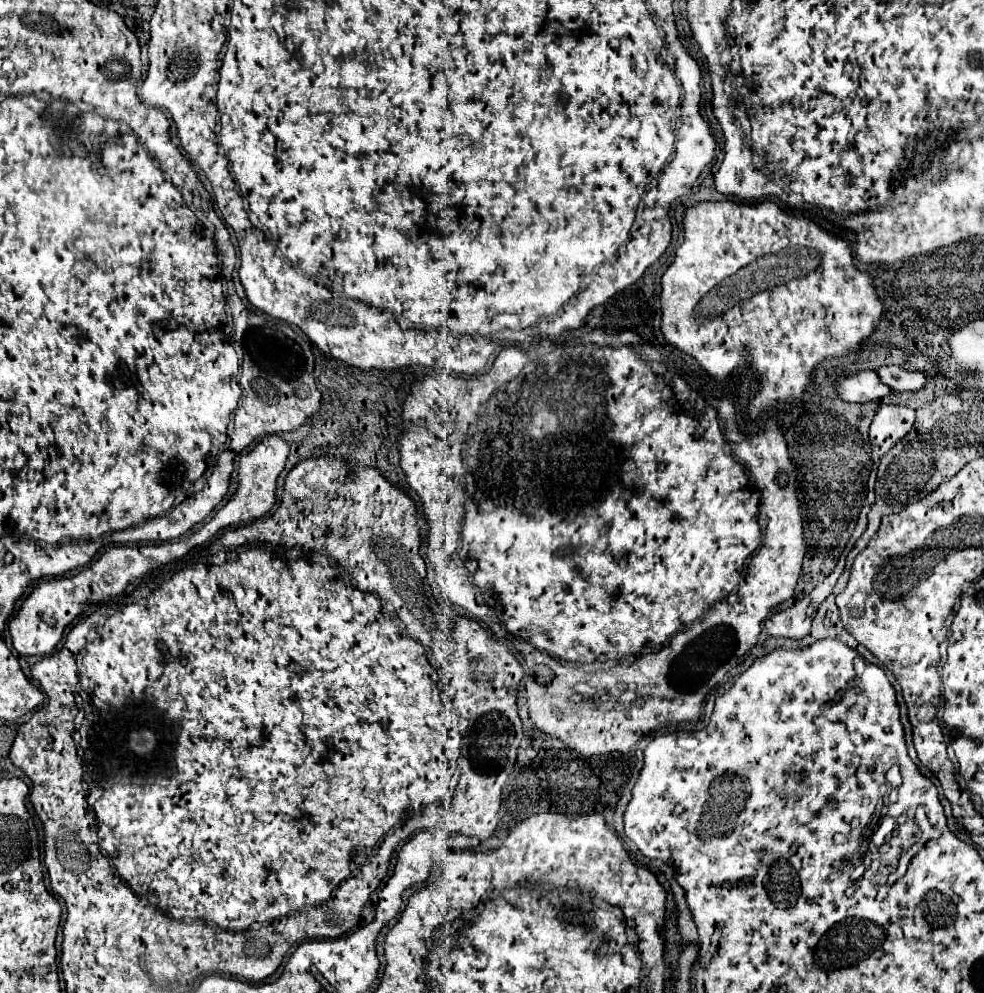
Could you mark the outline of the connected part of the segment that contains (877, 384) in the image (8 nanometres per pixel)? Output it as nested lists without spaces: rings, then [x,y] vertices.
[[[861,371],[851,377],[843,377],[837,385],[837,391],[849,403],[865,403],[869,399],[881,399],[891,393],[891,387],[881,383],[875,371]]]

